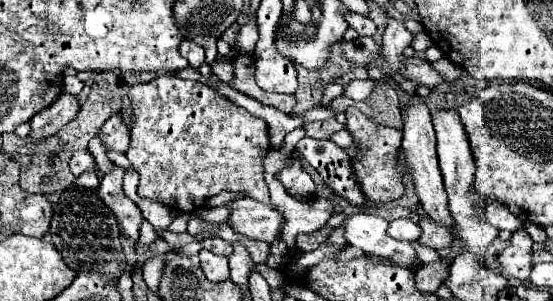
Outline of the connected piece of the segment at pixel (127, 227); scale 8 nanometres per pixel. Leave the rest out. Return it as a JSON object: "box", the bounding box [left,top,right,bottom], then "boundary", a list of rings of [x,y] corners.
{"box":[96,167,144,245],"boundary":[[[116,167],[114,171],[110,171],[100,185],[96,187],[98,197],[102,197],[104,205],[114,213],[114,217],[118,219],[120,231],[128,237],[128,241],[134,245],[138,241],[140,235],[140,225],[144,221],[140,209],[124,195],[122,191],[122,177],[124,171],[120,167]]]}

